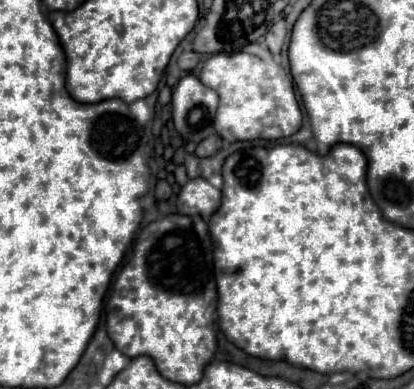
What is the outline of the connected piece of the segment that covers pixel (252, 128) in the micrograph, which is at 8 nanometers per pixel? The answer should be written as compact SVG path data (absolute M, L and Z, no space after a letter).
M248 44L240 52L216 54L208 58L198 78L208 88L214 88L220 96L214 128L228 142L276 140L292 136L302 126L302 114L294 94L292 76L274 62L270 50L262 44Z

